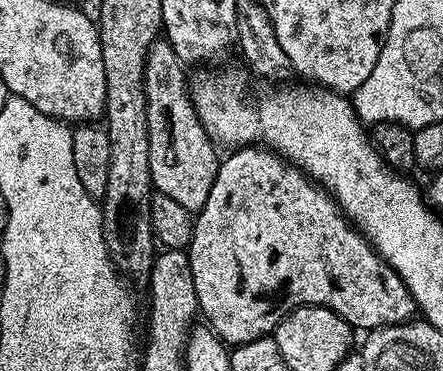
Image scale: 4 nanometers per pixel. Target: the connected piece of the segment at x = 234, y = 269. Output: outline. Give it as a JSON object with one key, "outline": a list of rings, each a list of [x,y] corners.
{"outline":[[[260,145],[239,147],[230,150],[226,155],[229,156],[226,159],[224,156],[217,164],[215,185],[211,185],[211,193],[207,193],[207,205],[203,205],[203,209],[196,212],[193,220],[193,236],[187,248],[200,314],[202,316],[205,314],[204,322],[209,330],[214,331],[220,337],[222,343],[236,345],[272,336],[282,319],[290,315],[296,307],[326,307],[339,313],[343,321],[347,321],[350,327],[361,333],[375,331],[379,327],[390,327],[396,323],[407,323],[418,314],[417,302],[411,297],[407,285],[403,285],[395,269],[391,269],[391,265],[385,263],[381,255],[373,250],[373,246],[362,237],[361,232],[346,219],[332,195],[324,187],[314,183],[305,172],[285,162],[281,156],[269,150],[268,147]]]}

